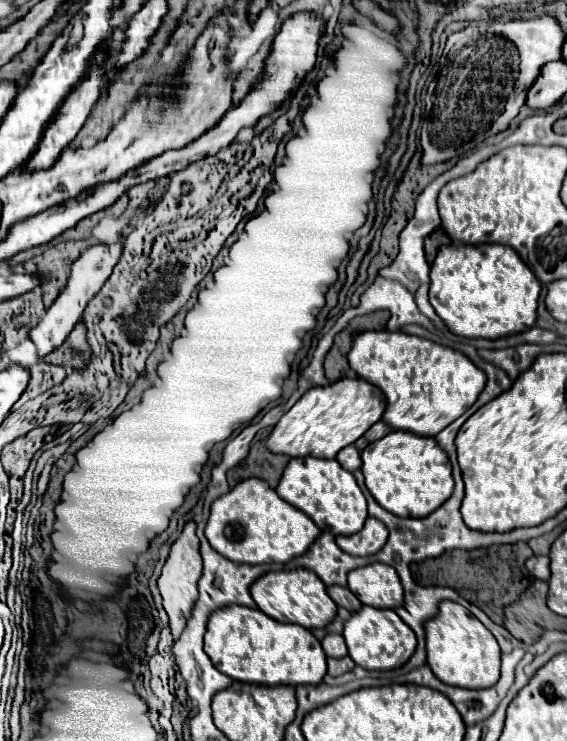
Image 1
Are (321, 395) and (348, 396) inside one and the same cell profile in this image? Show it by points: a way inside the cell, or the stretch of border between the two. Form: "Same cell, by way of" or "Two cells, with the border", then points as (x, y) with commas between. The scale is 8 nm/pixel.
Same cell, by way of (336, 397)

